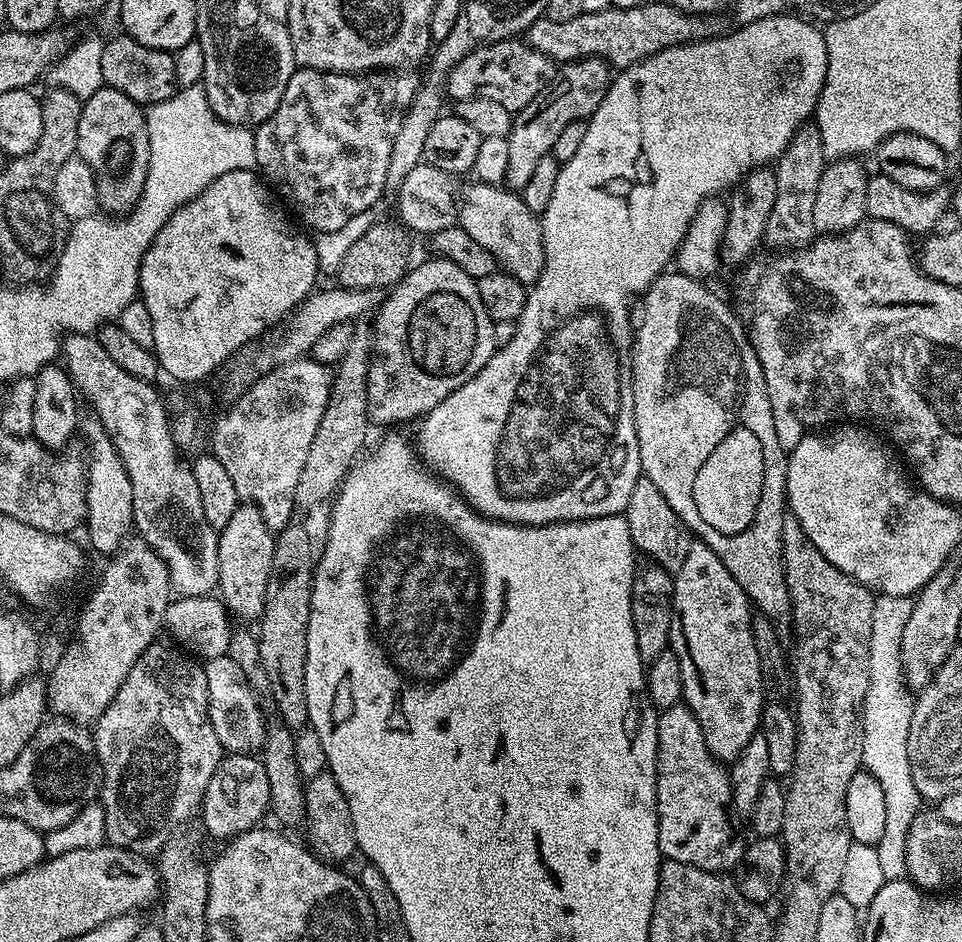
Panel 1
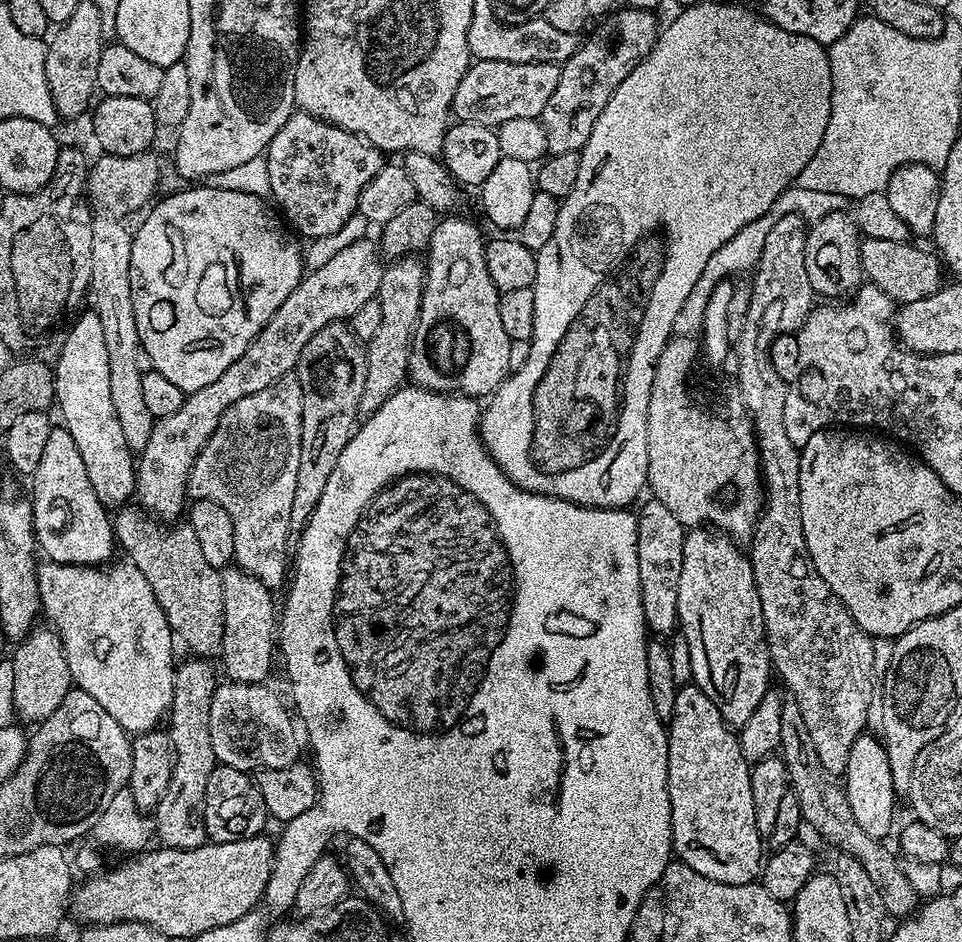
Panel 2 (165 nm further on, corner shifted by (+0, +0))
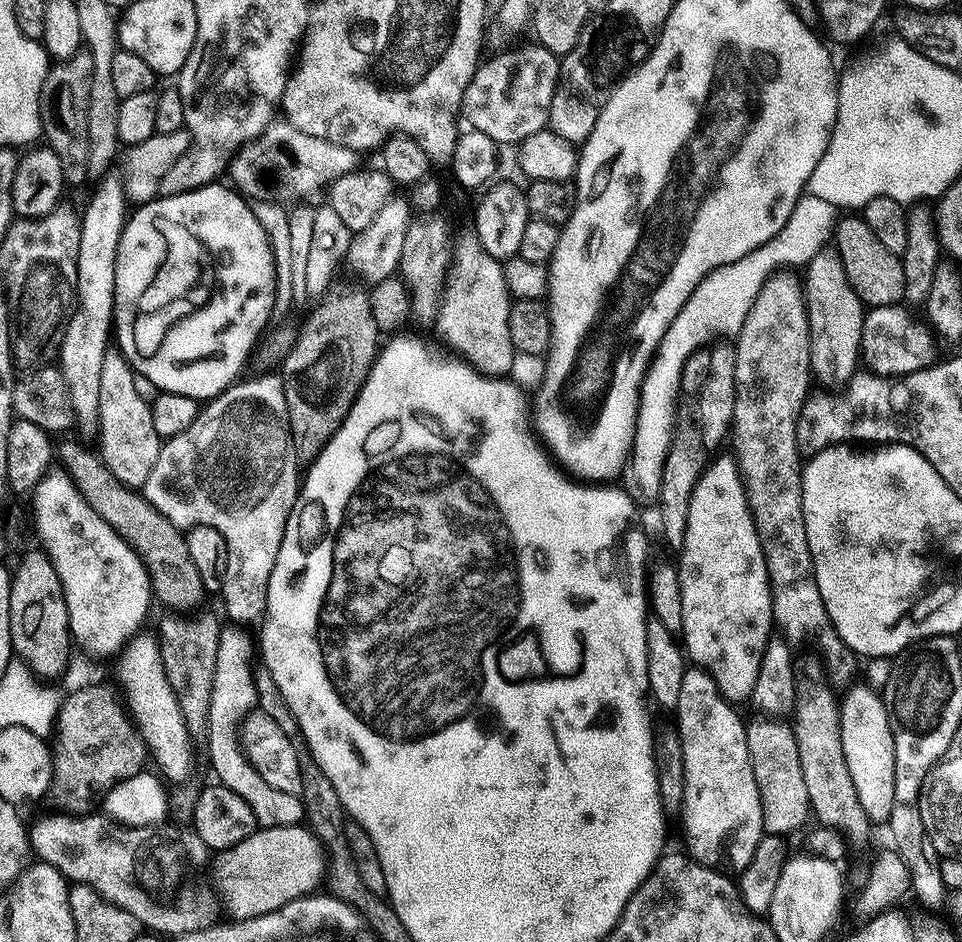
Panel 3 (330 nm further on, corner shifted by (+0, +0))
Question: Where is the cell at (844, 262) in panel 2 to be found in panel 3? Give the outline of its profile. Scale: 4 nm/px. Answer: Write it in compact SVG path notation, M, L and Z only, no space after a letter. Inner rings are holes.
M821 250L803 269L802 287L804 289L804 305L806 305L806 314L808 315L810 366L815 383L839 389L841 386L847 385L848 381L858 372L856 364L858 366L858 361L861 359L860 338L866 305L858 298L858 294L854 294L840 259L828 250Z

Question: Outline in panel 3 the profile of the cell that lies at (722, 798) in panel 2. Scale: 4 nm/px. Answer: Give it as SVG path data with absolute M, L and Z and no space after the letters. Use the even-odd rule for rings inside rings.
M690 666L686 670L686 674L682 674L682 691L678 698L678 706L674 710L674 716L678 720L676 728L682 742L682 762L686 766L686 794L684 795L684 807L682 809L684 830L688 838L688 846L692 850L692 852L690 851L691 859L725 874L739 874L746 870L754 855L755 847L758 846L760 840L766 835L764 819L762 818L762 802L758 794L758 782L754 782L754 770L750 766L750 750L746 746L746 724L743 719L740 721L739 714L732 708L735 707L720 693L714 678L709 672L704 671L702 668Z

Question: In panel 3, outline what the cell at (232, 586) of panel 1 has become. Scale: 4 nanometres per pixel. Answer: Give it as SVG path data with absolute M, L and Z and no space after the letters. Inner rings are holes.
M224 626L218 638L218 662L214 666L214 686L210 694L210 714L208 715L208 760L212 763L212 772L221 785L234 790L250 810L254 810L257 825L262 828L274 826L294 826L305 819L303 799L294 794L286 794L282 790L274 790L262 779L262 774L254 770L254 766L244 753L241 744L241 729L249 712L257 707L256 673L254 664L254 640L247 636L240 626Z

